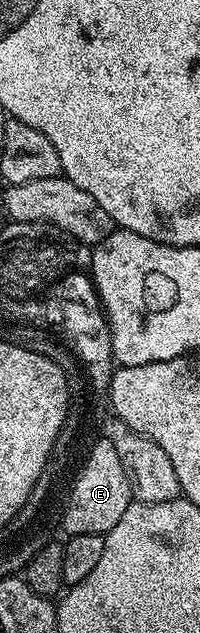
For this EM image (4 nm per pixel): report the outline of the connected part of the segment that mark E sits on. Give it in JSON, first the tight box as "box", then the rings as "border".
{"box":[60,437,132,536],"border":[[[106,437],[101,446],[94,449],[90,456],[90,463],[78,482],[78,488],[72,498],[72,506],[68,508],[60,520],[61,527],[66,529],[65,534],[71,535],[100,535],[105,536],[124,517],[124,509],[132,502],[130,493],[130,479],[126,475],[124,465],[120,465],[120,456],[116,454],[116,445],[112,445]]]}

